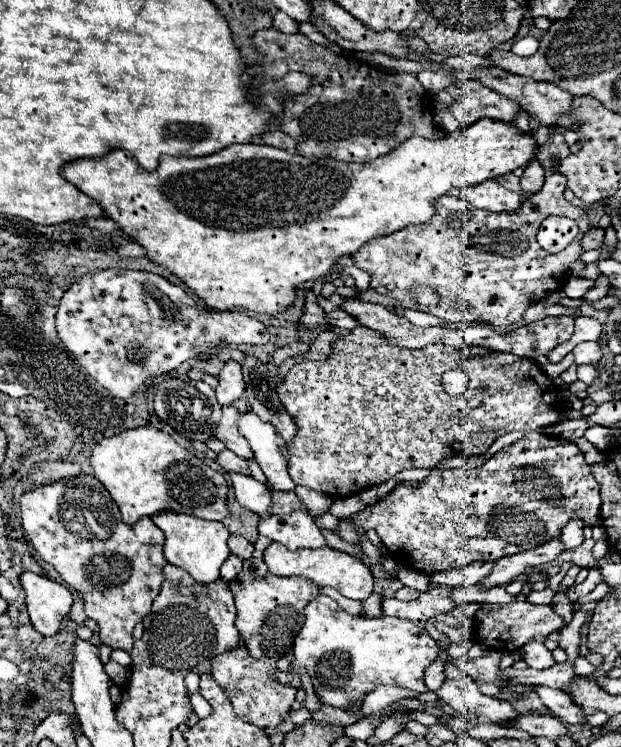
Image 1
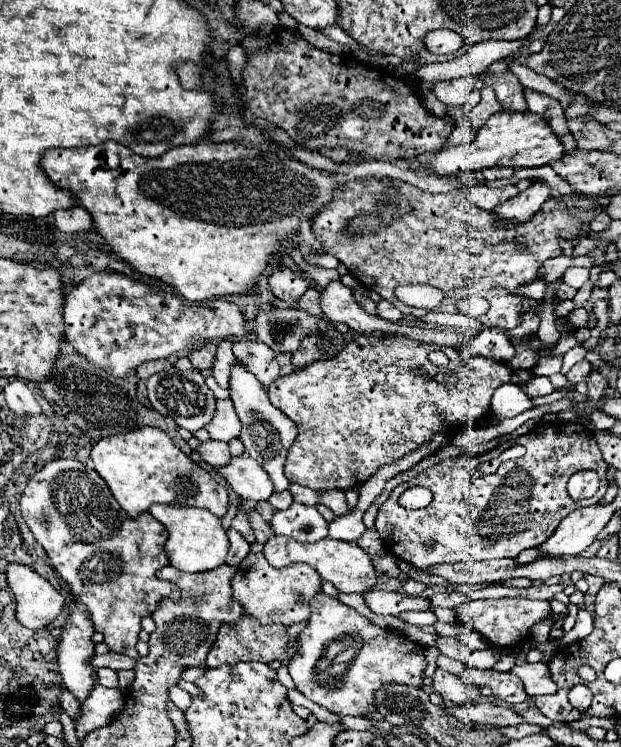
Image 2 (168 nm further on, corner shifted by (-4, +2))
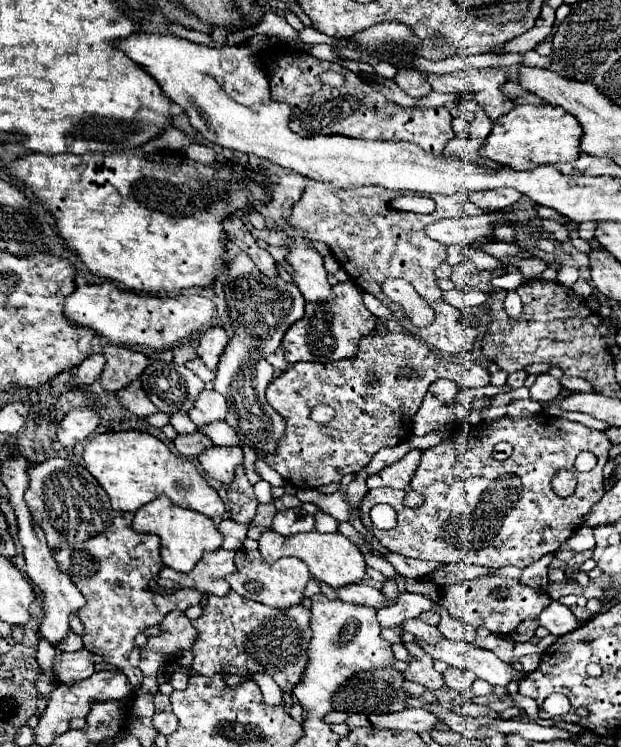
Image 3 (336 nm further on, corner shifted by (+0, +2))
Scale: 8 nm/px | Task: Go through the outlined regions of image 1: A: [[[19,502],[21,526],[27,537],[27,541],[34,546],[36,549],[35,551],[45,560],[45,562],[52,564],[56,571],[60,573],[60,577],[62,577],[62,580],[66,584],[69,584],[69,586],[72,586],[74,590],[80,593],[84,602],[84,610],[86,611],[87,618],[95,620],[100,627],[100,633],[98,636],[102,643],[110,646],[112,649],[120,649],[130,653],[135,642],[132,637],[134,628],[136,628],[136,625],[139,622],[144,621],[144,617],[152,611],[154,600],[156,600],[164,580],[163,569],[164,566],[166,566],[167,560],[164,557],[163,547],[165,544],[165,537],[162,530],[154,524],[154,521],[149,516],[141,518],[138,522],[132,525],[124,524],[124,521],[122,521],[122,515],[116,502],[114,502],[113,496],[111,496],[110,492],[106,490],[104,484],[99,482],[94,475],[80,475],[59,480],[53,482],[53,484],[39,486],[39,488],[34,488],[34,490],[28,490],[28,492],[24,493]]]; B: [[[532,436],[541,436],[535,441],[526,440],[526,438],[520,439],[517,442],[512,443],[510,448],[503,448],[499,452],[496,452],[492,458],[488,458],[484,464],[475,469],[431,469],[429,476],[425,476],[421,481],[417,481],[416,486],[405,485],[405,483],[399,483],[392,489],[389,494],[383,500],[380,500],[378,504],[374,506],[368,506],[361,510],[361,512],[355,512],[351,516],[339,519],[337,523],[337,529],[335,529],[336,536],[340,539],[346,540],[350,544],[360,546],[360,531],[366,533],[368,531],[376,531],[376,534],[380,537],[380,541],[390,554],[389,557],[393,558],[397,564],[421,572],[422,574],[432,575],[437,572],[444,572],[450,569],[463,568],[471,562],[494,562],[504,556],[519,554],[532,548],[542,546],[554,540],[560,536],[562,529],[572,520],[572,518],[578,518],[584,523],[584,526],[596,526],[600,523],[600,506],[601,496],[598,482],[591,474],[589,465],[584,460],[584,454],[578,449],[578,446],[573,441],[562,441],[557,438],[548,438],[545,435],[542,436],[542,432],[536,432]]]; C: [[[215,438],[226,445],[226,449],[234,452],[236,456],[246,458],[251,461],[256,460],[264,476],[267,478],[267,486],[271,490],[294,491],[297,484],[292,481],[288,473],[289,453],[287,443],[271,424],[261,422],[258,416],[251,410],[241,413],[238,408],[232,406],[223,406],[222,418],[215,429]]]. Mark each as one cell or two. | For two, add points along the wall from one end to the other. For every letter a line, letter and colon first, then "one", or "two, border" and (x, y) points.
A: one
B: one
C: two, border (241, 413), (237, 422), (238, 430), (254, 452), (254, 459)

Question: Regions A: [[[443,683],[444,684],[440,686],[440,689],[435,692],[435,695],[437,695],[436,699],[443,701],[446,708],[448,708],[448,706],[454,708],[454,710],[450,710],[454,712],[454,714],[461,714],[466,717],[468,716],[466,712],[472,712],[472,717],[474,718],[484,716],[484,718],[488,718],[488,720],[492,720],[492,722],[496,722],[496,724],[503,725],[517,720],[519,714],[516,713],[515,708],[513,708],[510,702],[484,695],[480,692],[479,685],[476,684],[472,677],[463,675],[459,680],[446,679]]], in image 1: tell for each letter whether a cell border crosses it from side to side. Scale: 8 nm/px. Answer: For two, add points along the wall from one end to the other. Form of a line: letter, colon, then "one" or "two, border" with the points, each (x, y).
A: one

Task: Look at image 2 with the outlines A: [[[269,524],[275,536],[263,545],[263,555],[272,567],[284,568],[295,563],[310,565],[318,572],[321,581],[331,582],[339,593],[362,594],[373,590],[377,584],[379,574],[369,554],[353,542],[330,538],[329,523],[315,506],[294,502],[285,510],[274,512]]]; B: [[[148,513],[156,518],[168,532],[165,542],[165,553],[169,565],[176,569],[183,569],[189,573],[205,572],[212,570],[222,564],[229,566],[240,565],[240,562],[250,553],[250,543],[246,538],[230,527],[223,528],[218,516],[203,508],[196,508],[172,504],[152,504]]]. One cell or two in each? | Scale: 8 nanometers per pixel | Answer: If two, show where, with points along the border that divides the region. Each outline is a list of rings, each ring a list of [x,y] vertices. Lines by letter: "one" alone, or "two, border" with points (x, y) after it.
A: two, border (275, 536), (277, 534), (284, 535), (300, 542), (313, 542), (328, 537)
B: two, border (226, 529), (229, 541), (225, 558), (226, 562)

